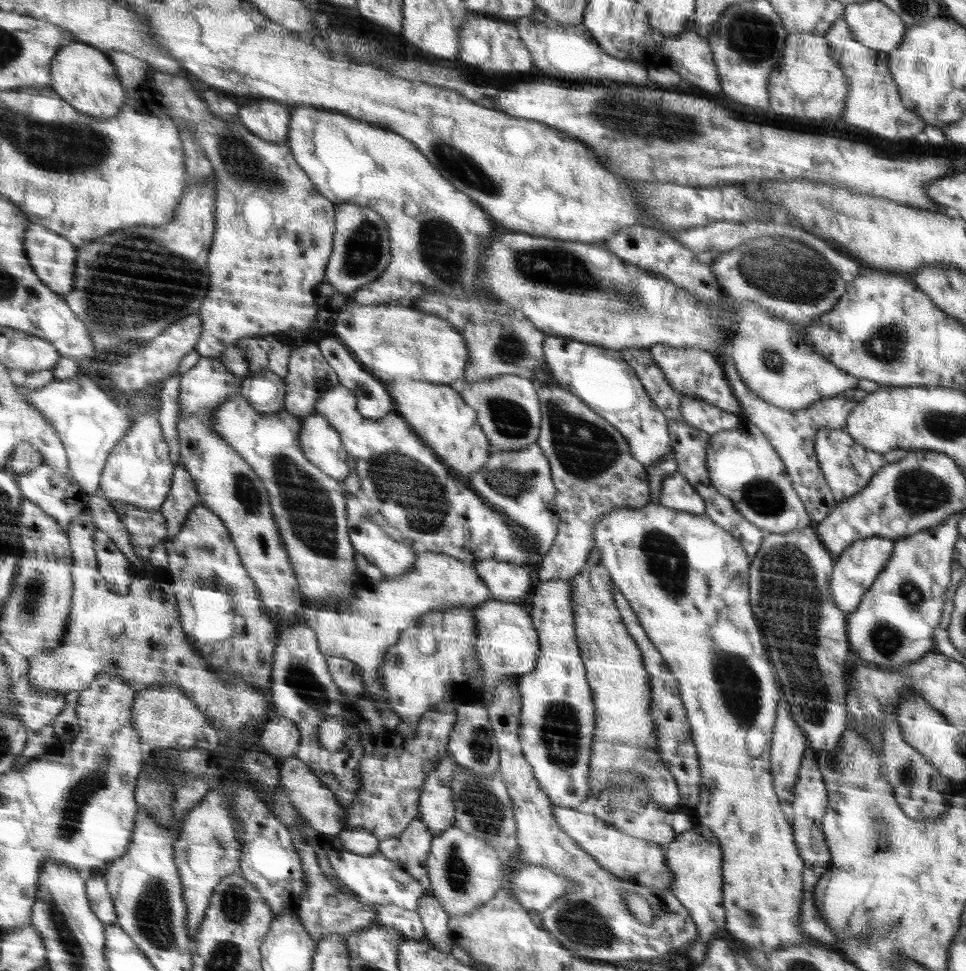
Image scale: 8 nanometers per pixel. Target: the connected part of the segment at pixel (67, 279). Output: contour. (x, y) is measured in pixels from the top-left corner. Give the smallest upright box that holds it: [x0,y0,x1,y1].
[26,222,79,295]

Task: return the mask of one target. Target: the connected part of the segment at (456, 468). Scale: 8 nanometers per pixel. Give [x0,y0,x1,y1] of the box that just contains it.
[385,379,494,482]

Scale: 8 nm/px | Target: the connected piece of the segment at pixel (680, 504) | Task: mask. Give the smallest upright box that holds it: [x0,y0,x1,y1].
[660,472,706,515]

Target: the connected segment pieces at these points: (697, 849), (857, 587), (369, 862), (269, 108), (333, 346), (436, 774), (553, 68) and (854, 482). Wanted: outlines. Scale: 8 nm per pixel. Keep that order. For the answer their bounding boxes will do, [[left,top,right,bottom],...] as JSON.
[[666,823,726,937],[830,536,894,613],[315,834,431,911],[238,98,293,143],[318,332,390,420],[418,751,457,837],[514,10,656,85],[815,428,908,502]]

